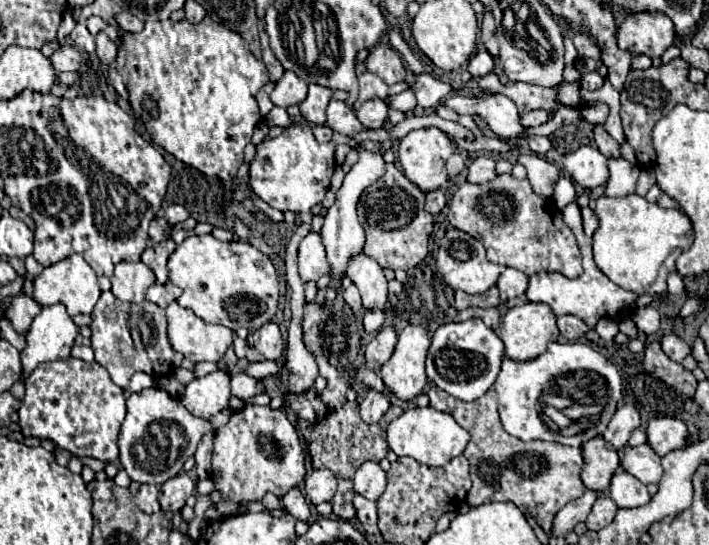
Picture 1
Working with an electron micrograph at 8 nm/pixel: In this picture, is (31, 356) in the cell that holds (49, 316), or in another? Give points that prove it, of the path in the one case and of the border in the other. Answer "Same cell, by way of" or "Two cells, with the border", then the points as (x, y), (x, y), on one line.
Same cell, by way of (39, 336)

